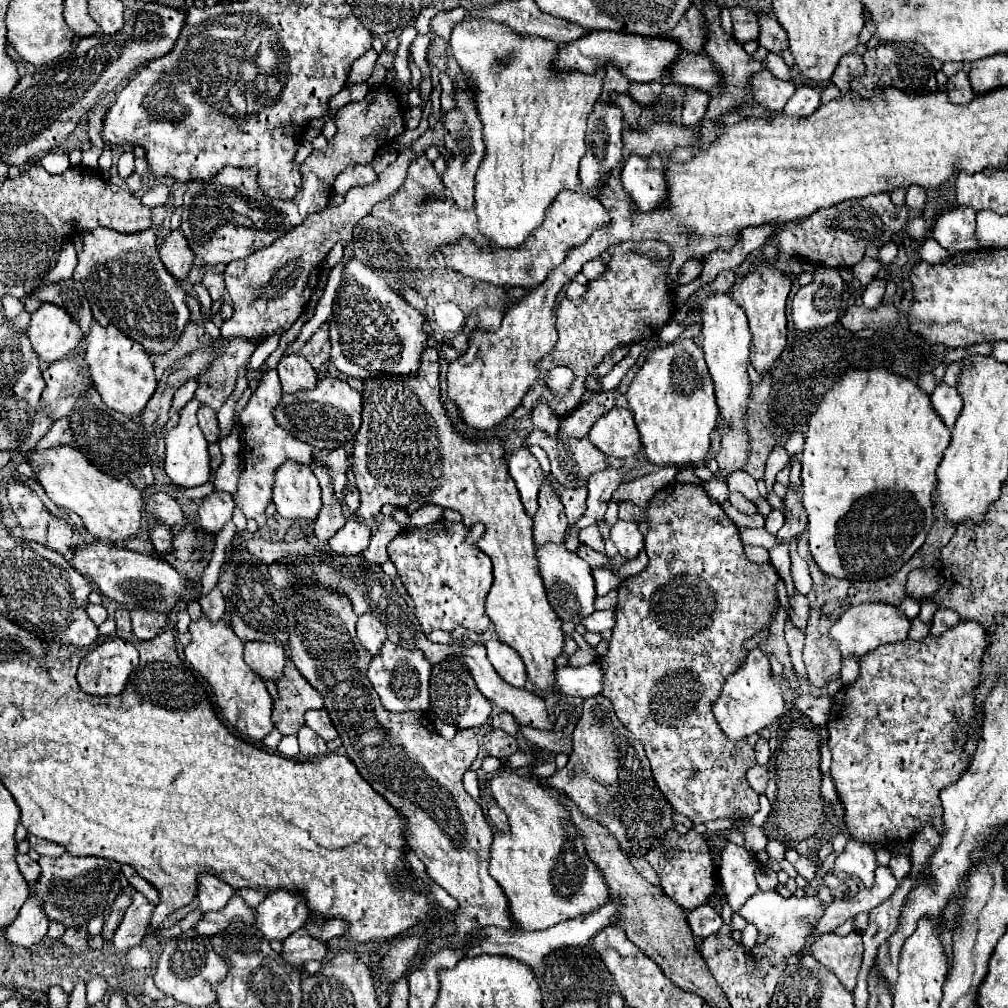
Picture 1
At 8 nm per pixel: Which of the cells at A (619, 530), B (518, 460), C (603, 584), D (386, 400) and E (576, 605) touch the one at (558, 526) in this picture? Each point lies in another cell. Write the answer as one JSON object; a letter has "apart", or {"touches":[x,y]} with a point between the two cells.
{"A":"apart","B":{"touches":[537,498]},"C":"apart","D":{"touches":[533,532]},"E":{"touches":[549,543]}}

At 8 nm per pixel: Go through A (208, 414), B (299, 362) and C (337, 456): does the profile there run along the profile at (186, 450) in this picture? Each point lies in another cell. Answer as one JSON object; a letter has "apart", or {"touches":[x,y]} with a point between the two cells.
{"A":{"touches":[200,427]},"B":"apart","C":"apart"}

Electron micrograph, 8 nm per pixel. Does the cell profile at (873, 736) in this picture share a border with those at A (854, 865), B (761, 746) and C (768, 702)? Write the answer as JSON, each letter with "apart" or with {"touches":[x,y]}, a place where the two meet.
{"A":{"touches":[852,833]},"B":"apart","C":"apart"}

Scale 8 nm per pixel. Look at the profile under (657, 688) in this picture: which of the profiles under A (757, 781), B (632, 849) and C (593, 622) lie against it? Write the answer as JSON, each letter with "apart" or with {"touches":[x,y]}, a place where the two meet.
{"A":{"touches":[747,780]},"B":{"touches":[644,751]},"C":{"touches":[615,619]}}

